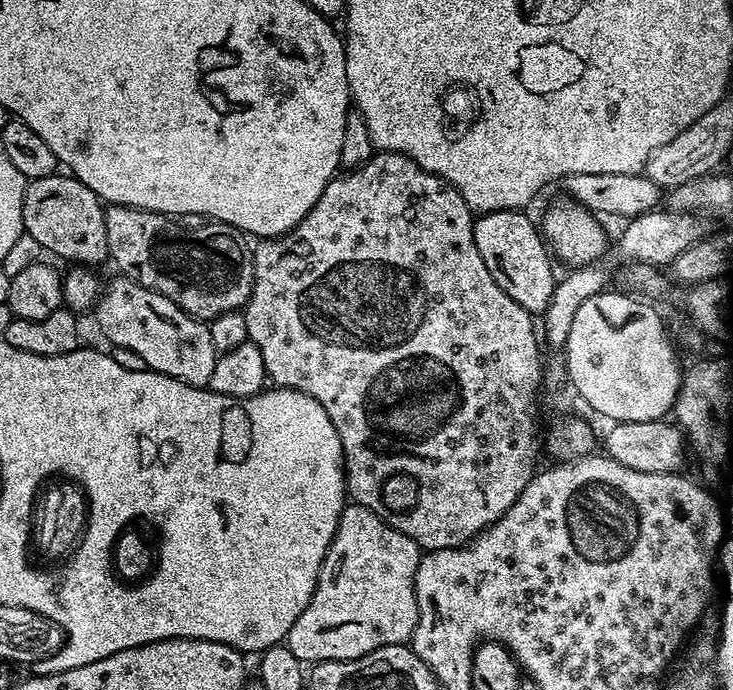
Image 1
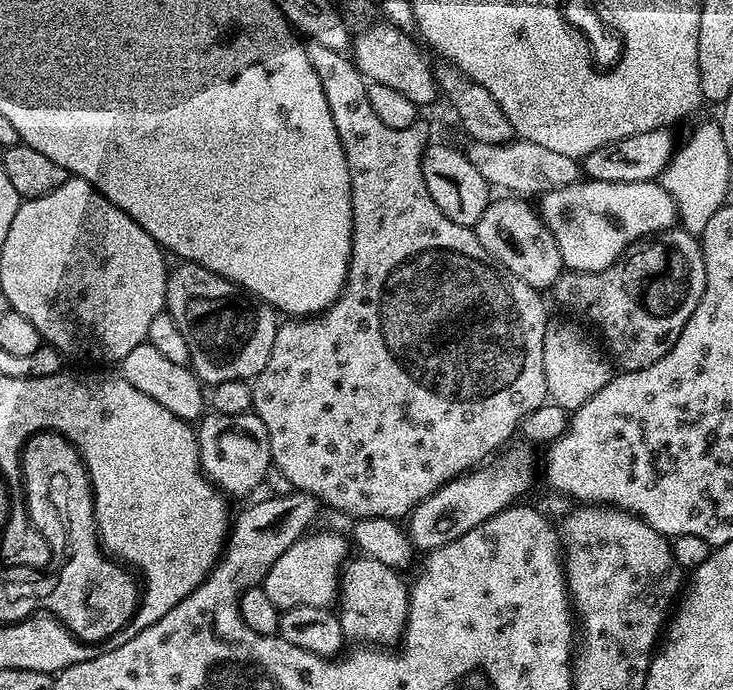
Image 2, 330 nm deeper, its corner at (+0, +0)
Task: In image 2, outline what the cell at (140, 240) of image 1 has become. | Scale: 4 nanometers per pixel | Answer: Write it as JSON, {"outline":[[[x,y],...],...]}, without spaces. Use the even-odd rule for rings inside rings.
{"outline":[[[180,262],[177,265],[177,268],[173,267],[168,273],[164,303],[168,315],[174,318],[178,330],[182,330],[186,346],[192,351],[194,371],[200,377],[201,385],[215,386],[235,380],[255,380],[269,361],[270,350],[274,350],[274,334],[278,327],[276,309],[264,300],[256,300],[254,303],[253,297],[244,289],[206,270],[201,264]]]}

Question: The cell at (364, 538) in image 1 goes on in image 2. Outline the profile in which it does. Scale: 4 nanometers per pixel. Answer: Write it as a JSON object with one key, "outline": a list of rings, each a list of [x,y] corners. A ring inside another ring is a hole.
{"outline":[[[315,532],[305,534],[301,540],[294,542],[294,546],[290,546],[290,550],[286,550],[286,554],[282,554],[282,558],[278,558],[265,574],[262,587],[276,608],[332,608],[337,603],[340,574],[349,559],[350,544],[345,537],[344,541],[336,532]]]}

